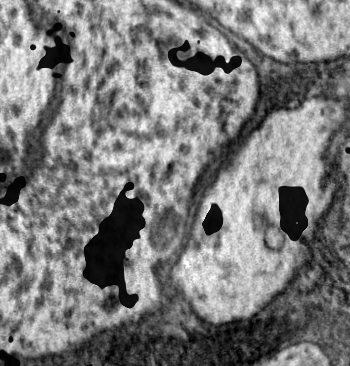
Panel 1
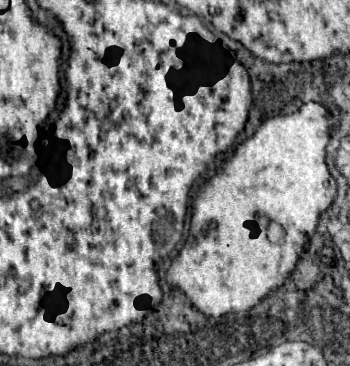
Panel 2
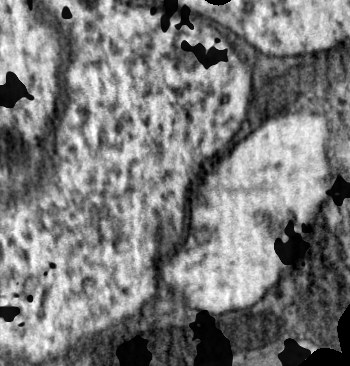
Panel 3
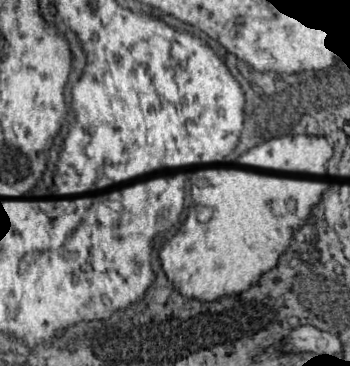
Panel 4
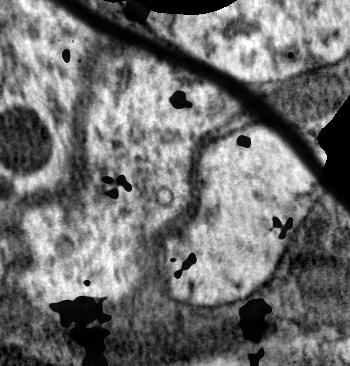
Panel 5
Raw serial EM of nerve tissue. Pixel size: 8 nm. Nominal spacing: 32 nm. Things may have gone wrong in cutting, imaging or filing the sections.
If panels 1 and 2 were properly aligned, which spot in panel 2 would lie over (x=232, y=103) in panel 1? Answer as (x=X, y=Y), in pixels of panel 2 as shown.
(x=225, y=113)

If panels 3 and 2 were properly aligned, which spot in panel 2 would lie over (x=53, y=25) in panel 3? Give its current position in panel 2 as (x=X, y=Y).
(x=56, y=24)

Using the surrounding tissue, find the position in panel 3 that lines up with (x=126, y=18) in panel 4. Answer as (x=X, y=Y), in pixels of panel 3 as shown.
(x=126, y=13)

